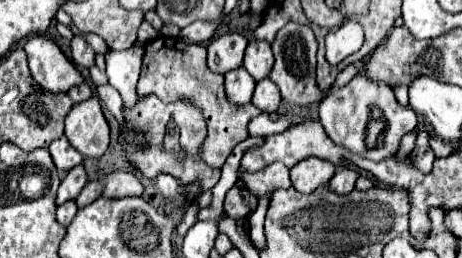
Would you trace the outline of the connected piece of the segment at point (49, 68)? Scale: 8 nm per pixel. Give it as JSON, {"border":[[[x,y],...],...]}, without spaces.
{"border":[[[34,35],[26,41],[24,51],[34,81],[50,93],[64,93],[70,87],[84,81],[80,71],[60,51],[56,43],[42,35]]]}

